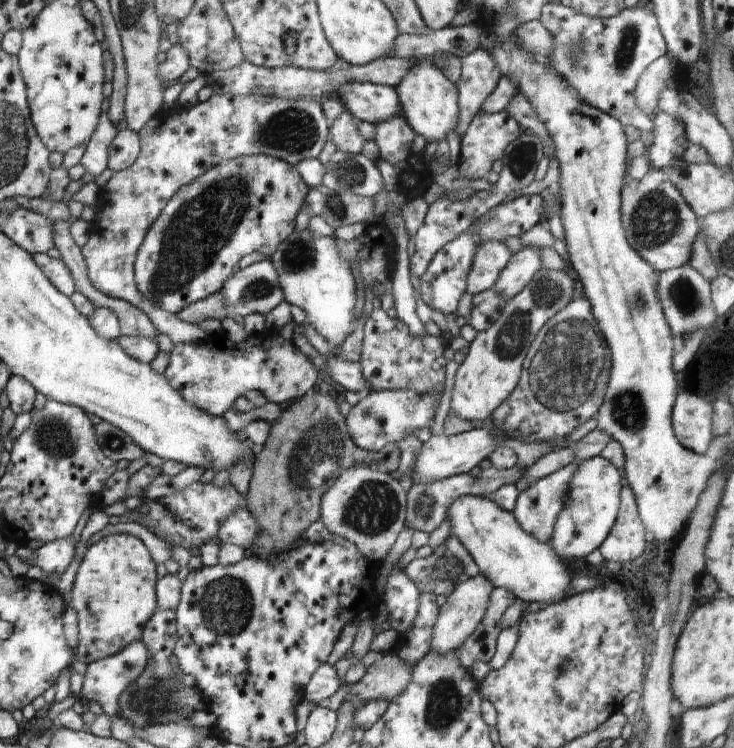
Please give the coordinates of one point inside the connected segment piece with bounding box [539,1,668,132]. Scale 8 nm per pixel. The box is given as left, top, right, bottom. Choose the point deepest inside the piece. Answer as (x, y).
(602, 60)

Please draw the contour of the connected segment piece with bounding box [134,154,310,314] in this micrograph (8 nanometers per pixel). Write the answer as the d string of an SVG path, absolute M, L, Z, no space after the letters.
M260 154L222 160L190 184L182 186L148 229L134 260L134 280L138 290L146 300L150 298L170 314L177 314L186 305L220 291L243 256L258 251L266 258L271 257L294 232L296 217L308 190L310 188L300 178L298 170L285 160Z

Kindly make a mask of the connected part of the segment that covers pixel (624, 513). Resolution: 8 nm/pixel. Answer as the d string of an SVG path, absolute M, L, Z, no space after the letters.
M623 486L620 492L618 518L616 518L610 534L606 536L606 540L598 548L604 558L604 563L610 560L612 562L632 562L632 560L636 560L646 548L646 538L644 537L646 536L646 531L640 516L638 516L634 493L629 486Z

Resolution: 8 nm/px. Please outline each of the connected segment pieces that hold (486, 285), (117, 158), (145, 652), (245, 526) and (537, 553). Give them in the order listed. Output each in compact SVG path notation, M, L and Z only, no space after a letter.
M484 240L472 260L472 268L466 276L466 291L472 296L492 289L502 268L506 268L512 252L498 240Z
M128 128L118 131L114 140L110 142L107 168L114 172L130 168L136 162L140 150L139 133Z
M134 640L126 648L122 648L118 654L108 658L98 659L86 666L85 680L82 682L80 699L86 702L95 701L100 704L104 714L114 716L118 714L118 698L124 692L129 682L134 682L144 669L149 665L150 650L140 640Z
M248 509L237 510L220 527L218 537L223 544L235 544L250 550L258 536L258 522Z
M460 496L450 504L448 520L450 534L468 550L492 586L505 588L527 603L560 602L570 594L568 588L573 577L554 548L524 532L514 520L514 514L502 510L493 500L485 496Z

